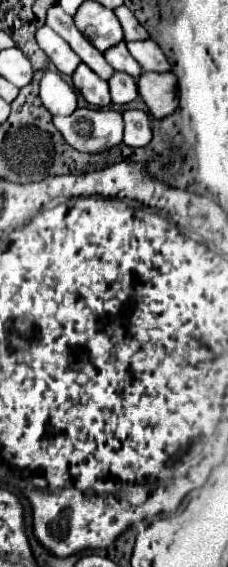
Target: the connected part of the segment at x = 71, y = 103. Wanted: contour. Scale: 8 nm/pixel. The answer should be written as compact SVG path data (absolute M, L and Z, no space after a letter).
M46 71L40 81L40 99L52 115L70 115L78 107L78 97L60 73Z

